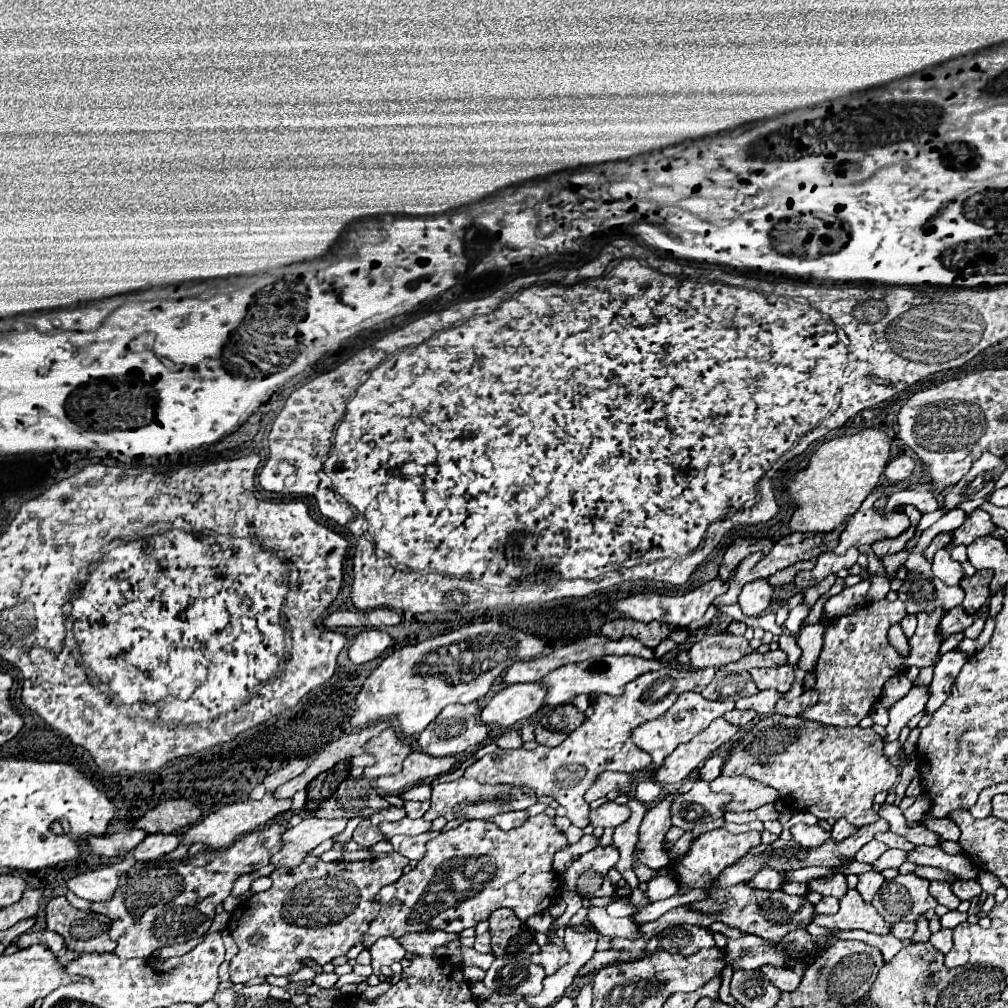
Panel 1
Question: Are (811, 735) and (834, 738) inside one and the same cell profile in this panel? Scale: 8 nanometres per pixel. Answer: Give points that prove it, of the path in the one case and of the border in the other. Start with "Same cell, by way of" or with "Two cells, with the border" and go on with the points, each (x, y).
Same cell, by way of (822, 733)

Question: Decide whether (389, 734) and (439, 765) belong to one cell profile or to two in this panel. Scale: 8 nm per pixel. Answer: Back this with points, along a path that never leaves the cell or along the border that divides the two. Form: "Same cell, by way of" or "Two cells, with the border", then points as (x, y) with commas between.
Two cells, with the border (374, 781), (378, 777), (395, 775), (402, 771), (404, 759), (410, 753), (413, 753), (415, 748)

